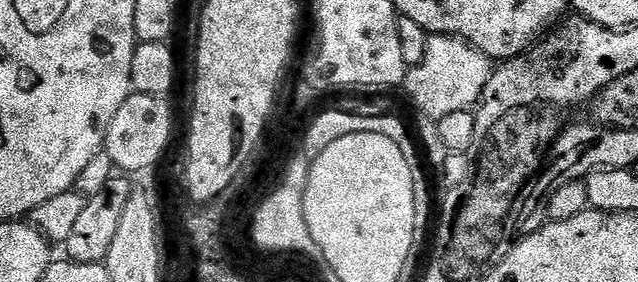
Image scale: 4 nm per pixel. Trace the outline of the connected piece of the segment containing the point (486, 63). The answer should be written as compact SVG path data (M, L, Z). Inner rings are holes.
M429 36L426 43L426 55L422 63L411 66L404 78L403 88L408 89L408 97L416 104L421 118L437 122L442 115L451 115L453 111L475 110L484 95L486 83L492 77L494 62L482 51L474 48L469 41L461 37Z

